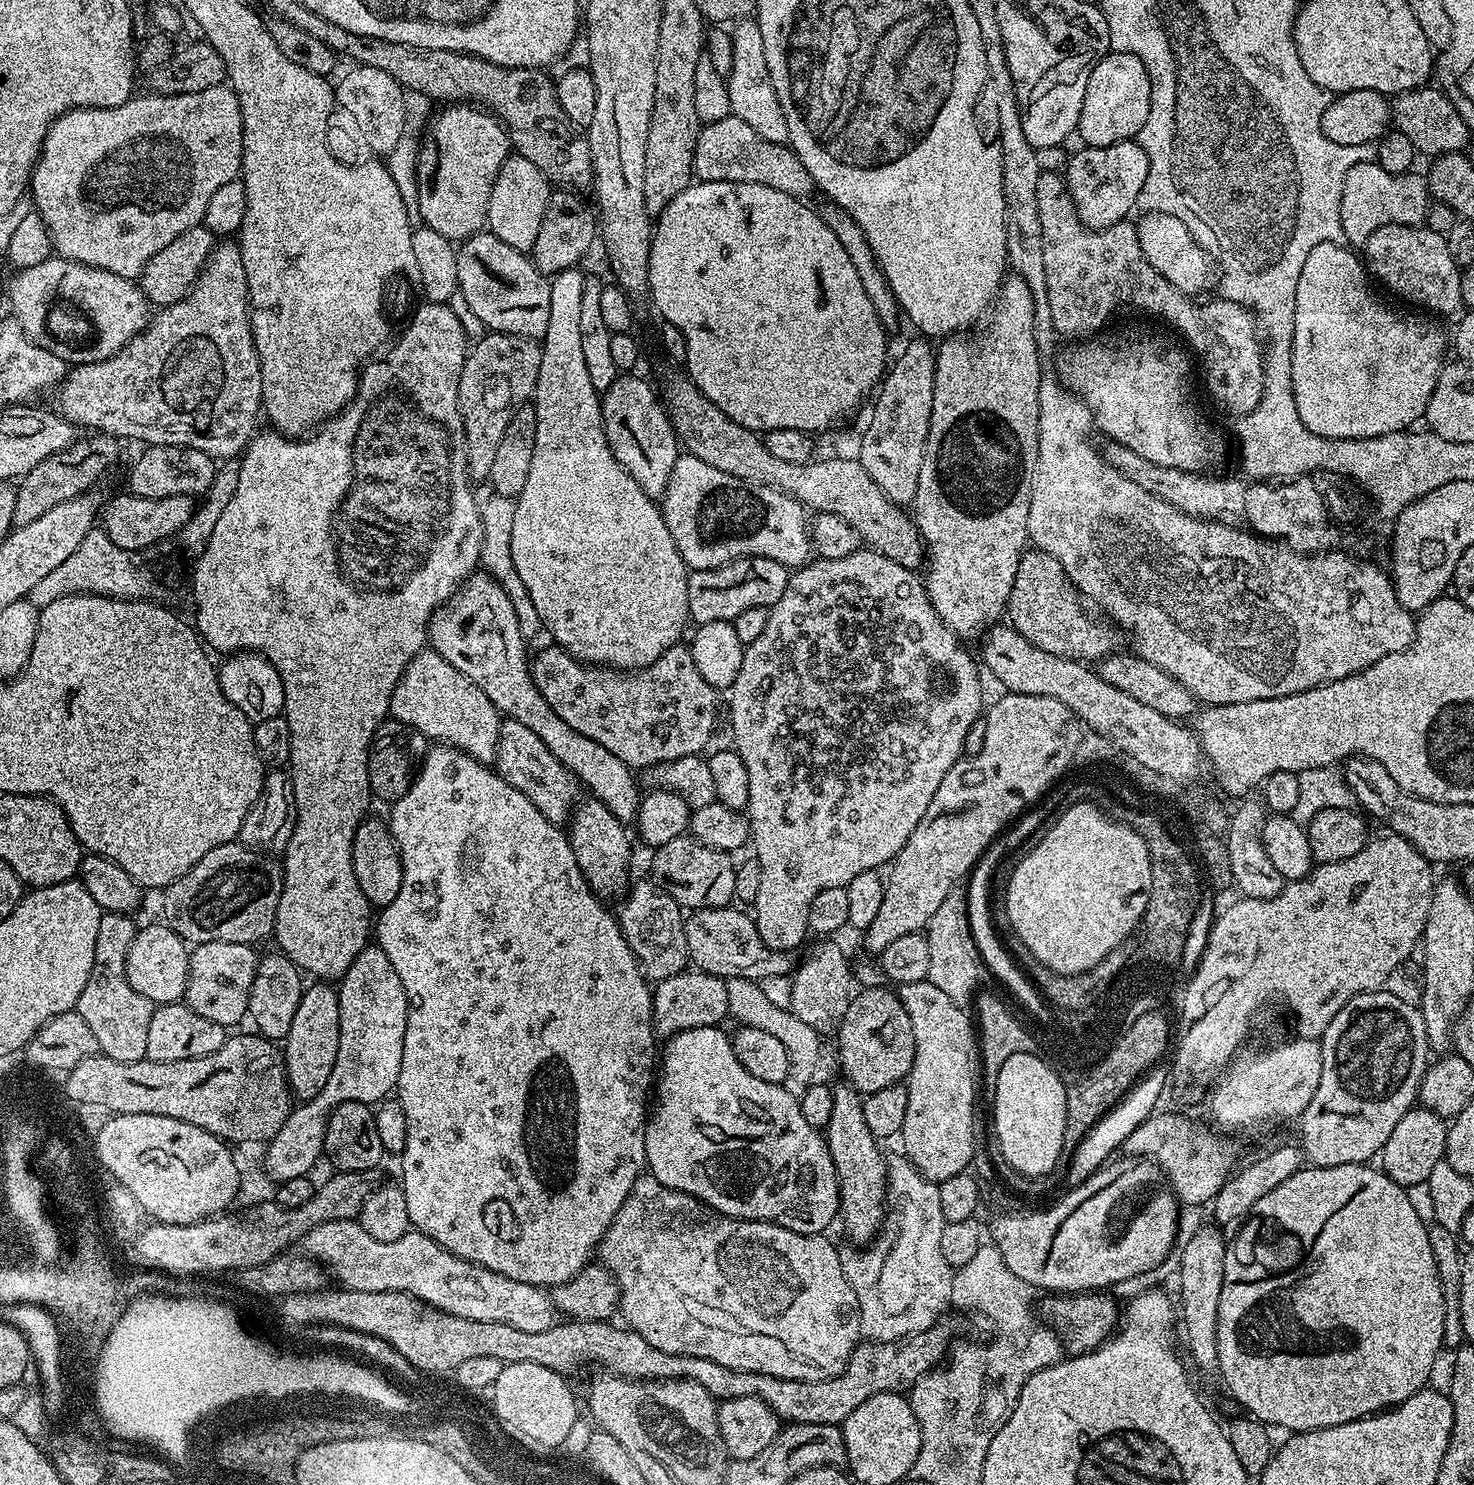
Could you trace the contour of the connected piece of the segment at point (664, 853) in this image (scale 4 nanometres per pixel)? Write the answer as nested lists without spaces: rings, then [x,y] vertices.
[[[685,834],[674,838],[674,842],[666,842],[666,846],[655,849],[651,855],[651,879],[662,886],[670,898],[677,900],[681,909],[726,908],[733,903],[736,864],[729,853],[719,852],[698,842],[692,835]]]

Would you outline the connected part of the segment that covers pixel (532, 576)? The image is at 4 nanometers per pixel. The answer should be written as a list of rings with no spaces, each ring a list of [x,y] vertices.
[[[579,267],[564,268],[556,276],[550,280],[550,322],[546,326],[546,334],[540,344],[540,365],[538,366],[538,382],[534,393],[534,407],[536,409],[536,417],[538,418],[538,430],[534,434],[534,459],[530,462],[530,474],[526,477],[526,486],[522,486],[522,494],[515,497],[516,509],[514,510],[514,531],[510,534],[510,554],[514,558],[514,566],[518,570],[518,578],[522,578],[522,582],[526,586],[526,594],[530,594],[530,602],[534,602],[534,610],[538,610],[538,618],[540,619],[541,629],[545,633],[549,632],[553,636],[555,643],[559,647],[566,649],[576,660],[582,661],[584,664],[593,666],[611,666],[617,670],[635,670],[645,668],[658,658],[662,658],[662,654],[666,654],[666,650],[670,650],[670,646],[681,643],[680,635],[684,632],[684,627],[690,624],[688,614],[688,577],[690,569],[685,566],[682,554],[678,554],[678,546],[674,546],[674,538],[670,538],[670,530],[664,521],[664,513],[661,505],[657,503],[653,497],[645,494],[642,486],[638,486],[638,482],[634,482],[634,478],[630,478],[630,474],[626,474],[626,470],[618,462],[618,458],[614,458],[614,454],[610,450],[610,442],[606,442],[606,430],[602,422],[602,410],[600,402],[602,399],[601,393],[597,392],[594,382],[590,382],[590,374],[586,371],[586,358],[582,355],[582,290],[584,289],[585,273],[580,273]]]

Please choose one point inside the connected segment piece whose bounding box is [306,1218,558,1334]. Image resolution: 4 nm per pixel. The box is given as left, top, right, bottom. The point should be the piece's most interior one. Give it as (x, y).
(416, 1265)

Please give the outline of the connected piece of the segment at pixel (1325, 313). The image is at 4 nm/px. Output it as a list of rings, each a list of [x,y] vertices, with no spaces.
[[[1322,242],[1310,250],[1306,262],[1302,266],[1302,274],[1298,274],[1298,290],[1294,294],[1294,338],[1292,339],[1292,357],[1290,358],[1290,378],[1294,390],[1294,406],[1298,406],[1298,418],[1302,418],[1304,428],[1322,438],[1331,440],[1361,440],[1362,438],[1378,438],[1386,434],[1402,432],[1413,427],[1415,420],[1424,420],[1424,411],[1430,402],[1430,394],[1434,394],[1434,386],[1438,382],[1441,370],[1444,369],[1444,332],[1435,324],[1435,319],[1424,314],[1411,316],[1408,312],[1395,312],[1387,308],[1378,297],[1372,293],[1368,285],[1369,273],[1362,263],[1361,257],[1352,252],[1351,247],[1344,244]]]

